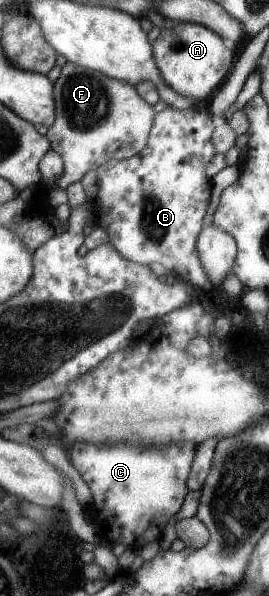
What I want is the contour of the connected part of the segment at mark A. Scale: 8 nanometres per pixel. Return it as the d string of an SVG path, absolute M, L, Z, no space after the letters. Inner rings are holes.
M178 22L172 28L161 28L159 34L151 41L151 47L161 78L173 90L180 95L192 98L194 102L204 99L208 93L212 93L222 83L222 79L230 73L230 65L232 65L232 57L234 57L230 53L230 49L224 45L224 41L220 39L220 35L200 23Z

